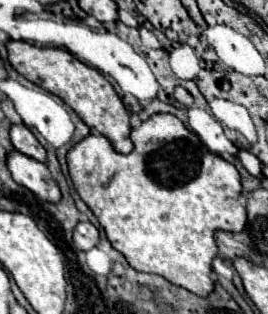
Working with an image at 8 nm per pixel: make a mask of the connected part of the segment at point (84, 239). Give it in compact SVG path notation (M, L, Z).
M90 221L78 223L74 229L74 247L80 251L88 251L98 245L98 237L100 237L100 233Z

